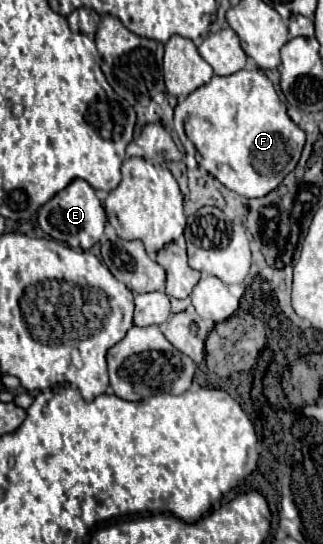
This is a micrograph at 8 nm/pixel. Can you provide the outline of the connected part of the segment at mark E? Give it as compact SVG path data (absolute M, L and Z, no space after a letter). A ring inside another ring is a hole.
M81 178L73 180L65 190L57 192L47 204L39 208L39 218L37 218L41 230L49 234L51 238L59 242L67 242L73 248L89 250L95 242L99 242L103 228L105 228L105 210L103 204L99 202L95 190Z

